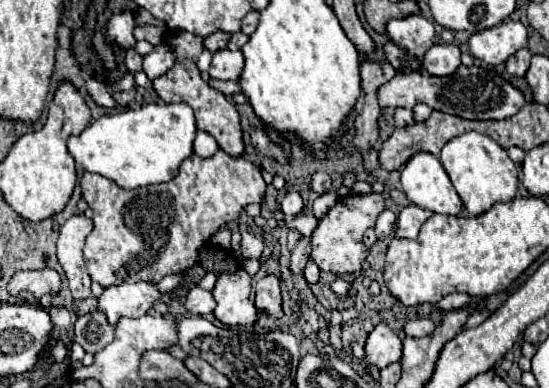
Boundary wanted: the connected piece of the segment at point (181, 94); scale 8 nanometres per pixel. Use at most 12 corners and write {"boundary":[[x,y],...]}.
{"boundary":[[174,32],[174,66],[152,80],[164,102],[188,104],[198,130],[244,154],[236,106],[196,66],[204,42]]}

